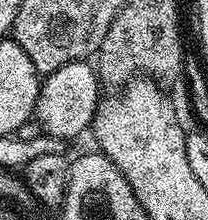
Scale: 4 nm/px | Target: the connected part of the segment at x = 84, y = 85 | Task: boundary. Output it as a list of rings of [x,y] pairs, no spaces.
[[[86,59],[64,63],[64,67],[45,74],[38,86],[34,108],[34,117],[42,125],[42,132],[65,142],[69,142],[70,137],[80,136],[85,129],[87,132],[93,126],[94,115],[98,112],[98,89],[100,90],[100,82],[97,68]]]

